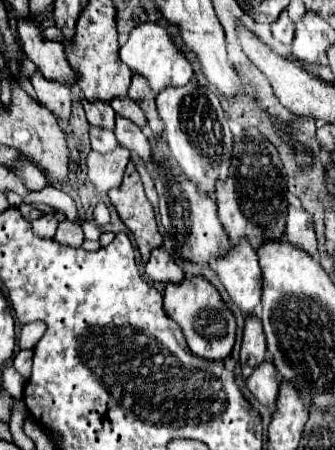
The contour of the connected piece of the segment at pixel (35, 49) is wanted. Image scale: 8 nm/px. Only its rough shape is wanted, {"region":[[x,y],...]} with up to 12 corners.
{"region":[[19,20],[21,48],[51,82],[73,88],[79,76],[65,42],[49,42],[31,20]]}

